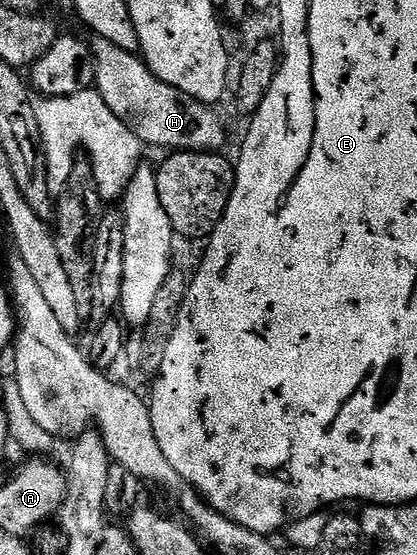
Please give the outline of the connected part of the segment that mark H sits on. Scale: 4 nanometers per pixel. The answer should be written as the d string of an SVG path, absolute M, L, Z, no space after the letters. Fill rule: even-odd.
M94 39L91 44L93 54L93 69L95 70L95 90L103 98L103 102L107 102L107 106L111 106L111 114L115 114L115 118L119 118L119 122L123 122L123 126L127 126L131 131L141 139L142 145L158 144L161 148L169 148L165 150L184 150L187 152L217 152L225 144L225 124L219 117L213 113L214 109L210 105L203 104L199 100L192 100L190 96L183 96L176 88L167 86L163 81L154 74L150 68L145 65L145 61L141 59L137 52L128 52L127 50L119 50L119 46L111 46L111 42L106 40Z

